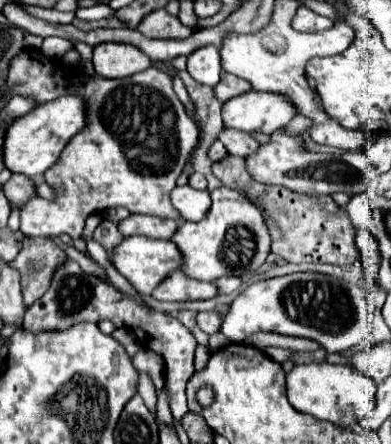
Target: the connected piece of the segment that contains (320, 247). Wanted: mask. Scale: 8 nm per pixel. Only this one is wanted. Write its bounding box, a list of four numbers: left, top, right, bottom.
[212,155,360,265]

